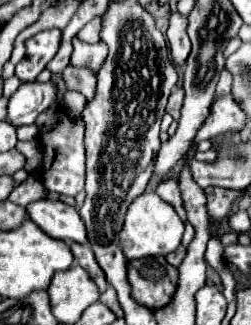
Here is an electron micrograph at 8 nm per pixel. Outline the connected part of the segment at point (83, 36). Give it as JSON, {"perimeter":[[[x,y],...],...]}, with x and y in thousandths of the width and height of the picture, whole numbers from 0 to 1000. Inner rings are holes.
{"perimeter":[[[402,55],[363,62],[347,80],[331,80],[307,105],[315,123],[347,129],[347,135],[386,135],[394,129],[394,92],[402,92]]]}

